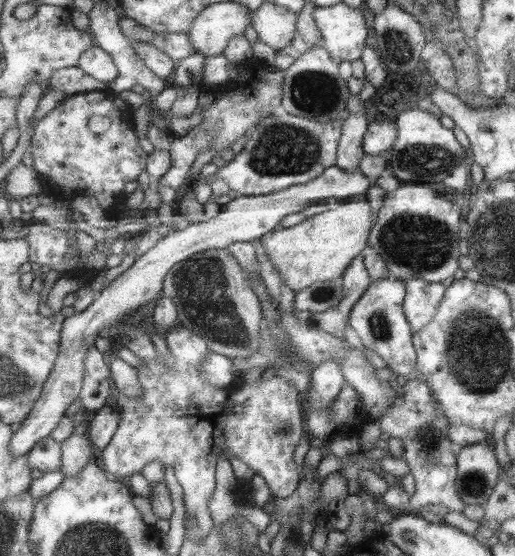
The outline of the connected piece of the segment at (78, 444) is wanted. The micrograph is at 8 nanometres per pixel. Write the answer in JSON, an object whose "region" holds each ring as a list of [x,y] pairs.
{"region":[[[88,432],[82,435],[75,434],[61,444],[64,449],[63,472],[67,478],[79,476],[87,464],[99,458],[97,447],[93,444]]]}

